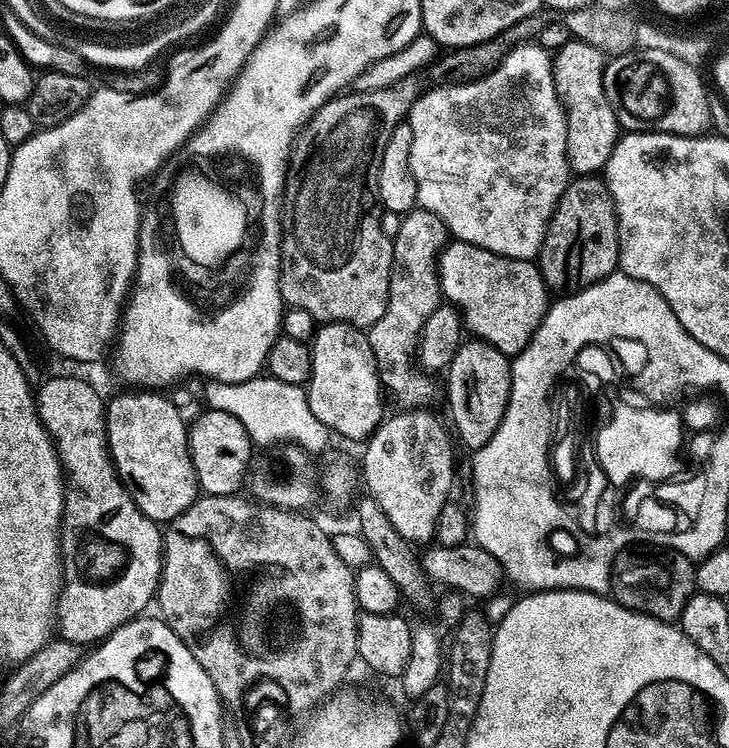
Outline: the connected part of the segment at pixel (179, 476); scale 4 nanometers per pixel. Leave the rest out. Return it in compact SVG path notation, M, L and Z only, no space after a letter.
M156 390L124 391L128 392L107 401L104 413L112 464L142 514L157 522L175 521L198 499L196 471L188 449L189 425L167 395Z

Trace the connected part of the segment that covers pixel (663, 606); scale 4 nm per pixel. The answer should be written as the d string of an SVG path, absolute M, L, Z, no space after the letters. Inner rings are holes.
M629 546L612 563L611 599L631 612L641 612L655 620L679 621L686 602L695 596L696 564L689 556L672 548Z

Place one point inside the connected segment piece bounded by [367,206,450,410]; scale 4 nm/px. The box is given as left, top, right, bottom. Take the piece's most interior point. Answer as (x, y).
(414, 294)

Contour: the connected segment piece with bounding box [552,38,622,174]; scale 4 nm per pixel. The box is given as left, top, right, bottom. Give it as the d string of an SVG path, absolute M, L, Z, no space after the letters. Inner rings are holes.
M570 39L566 46L552 56L552 73L554 74L554 86L560 99L560 105L564 108L566 120L566 154L568 166L576 174L596 174L608 164L610 154L614 150L617 140L622 135L620 123L616 120L614 110L606 98L604 88L582 88L582 78L576 78L576 39Z

